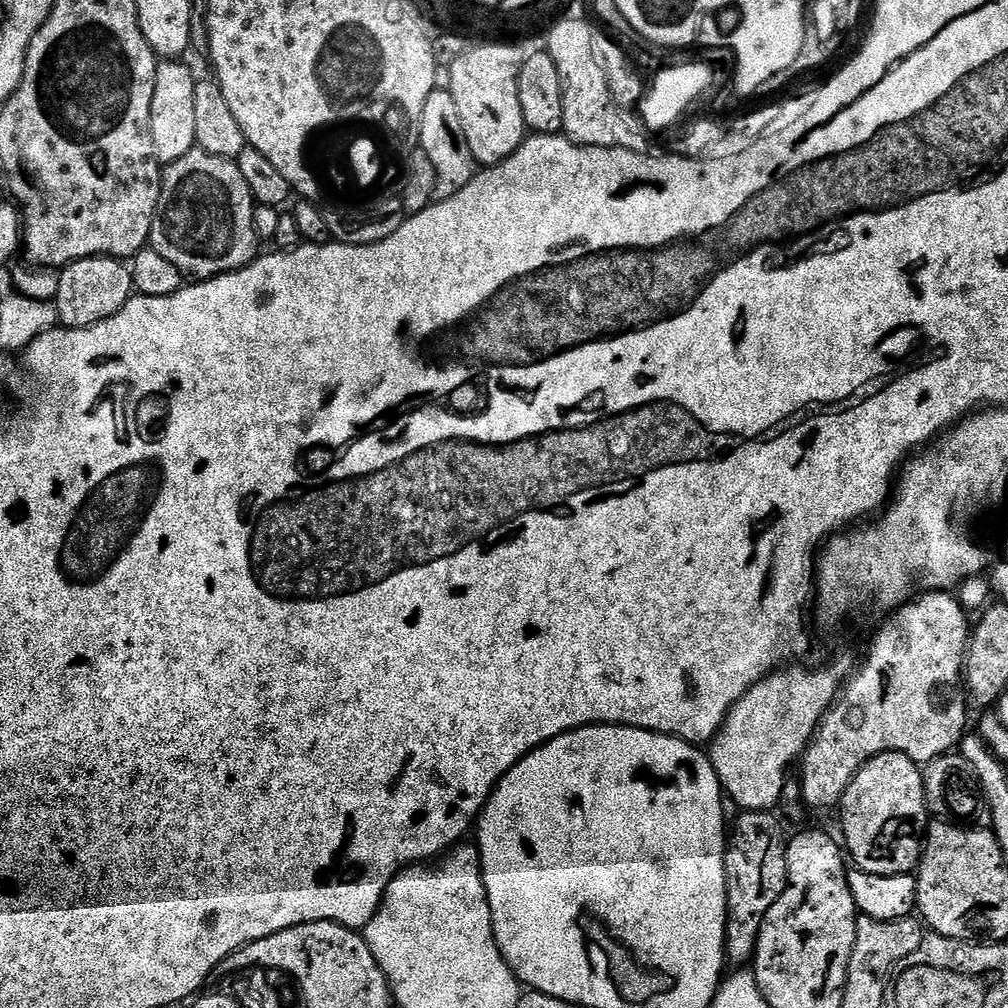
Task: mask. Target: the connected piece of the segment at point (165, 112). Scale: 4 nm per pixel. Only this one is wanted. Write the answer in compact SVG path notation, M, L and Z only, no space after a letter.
M172 58L167 62L157 63L154 78L154 98L150 106L148 137L152 139L152 153L156 161L167 166L186 158L196 148L194 138L194 86L197 77L179 59Z

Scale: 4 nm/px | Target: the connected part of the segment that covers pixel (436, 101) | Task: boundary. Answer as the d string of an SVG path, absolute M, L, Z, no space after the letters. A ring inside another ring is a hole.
M438 86L426 98L426 106L422 106L418 147L426 150L434 166L433 201L454 198L476 177L478 165L474 154L470 154L470 142L466 142L466 130L462 130L462 118L458 118L458 106L447 87Z

